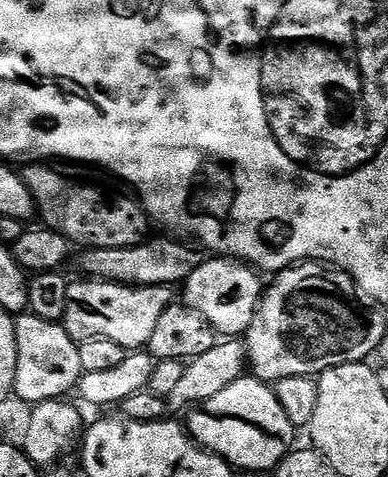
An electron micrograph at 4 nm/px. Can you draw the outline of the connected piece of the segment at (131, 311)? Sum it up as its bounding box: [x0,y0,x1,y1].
[63,281,175,353]

